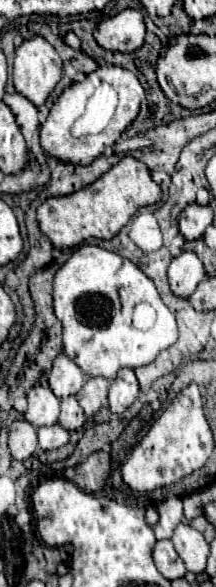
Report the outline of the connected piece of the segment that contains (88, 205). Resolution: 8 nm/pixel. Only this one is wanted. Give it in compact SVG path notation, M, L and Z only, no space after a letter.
M125 156L91 186L81 188L73 194L47 198L37 210L37 220L55 248L73 248L87 238L111 240L129 222L137 208L157 204L159 200L161 186L153 182L149 168L133 156Z

